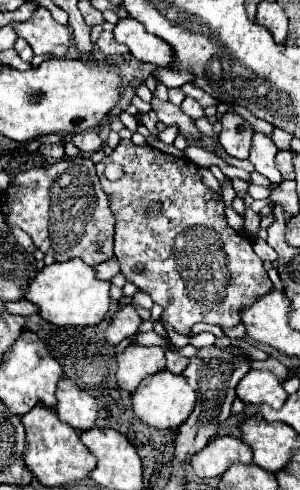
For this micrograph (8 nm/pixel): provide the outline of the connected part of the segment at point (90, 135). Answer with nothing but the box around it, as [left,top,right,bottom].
[71,130,101,152]

